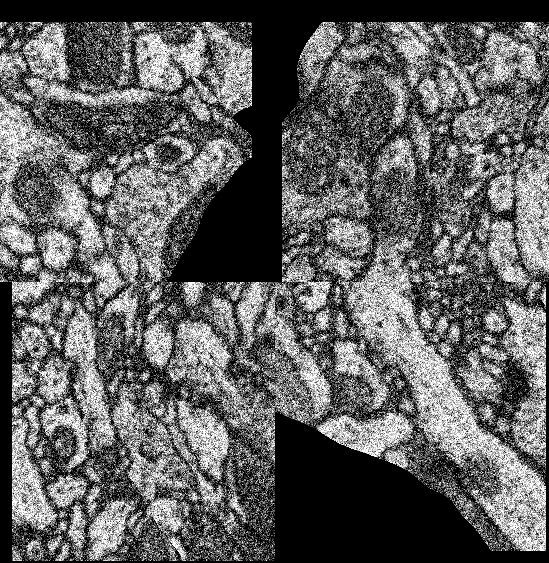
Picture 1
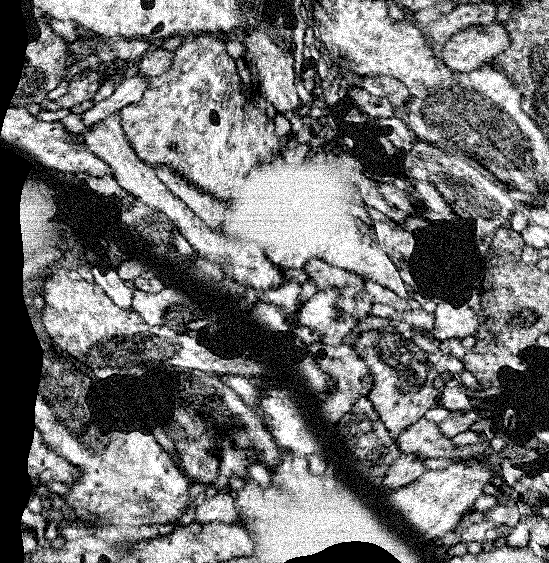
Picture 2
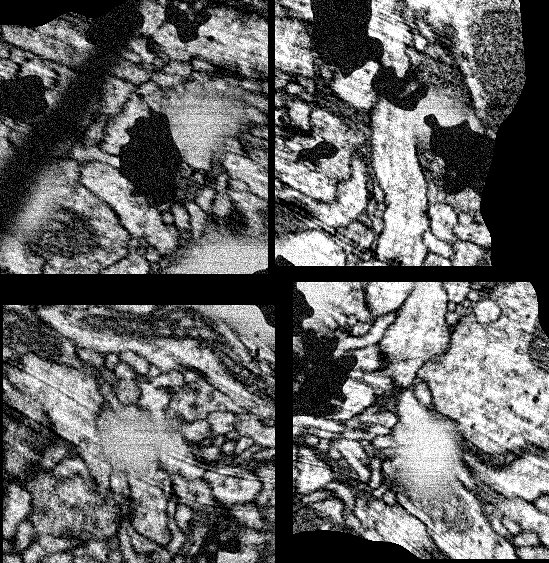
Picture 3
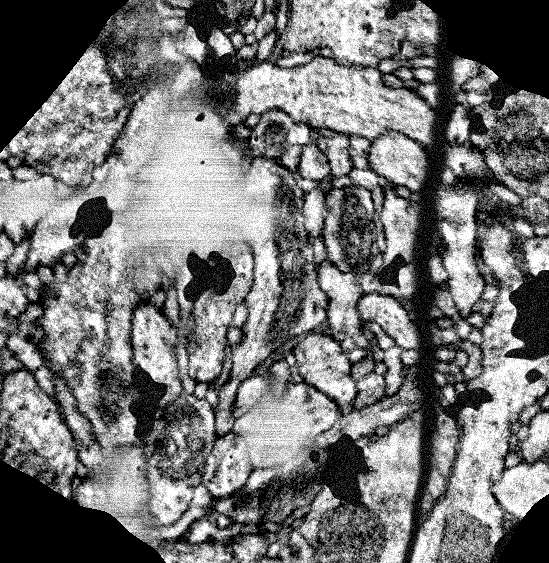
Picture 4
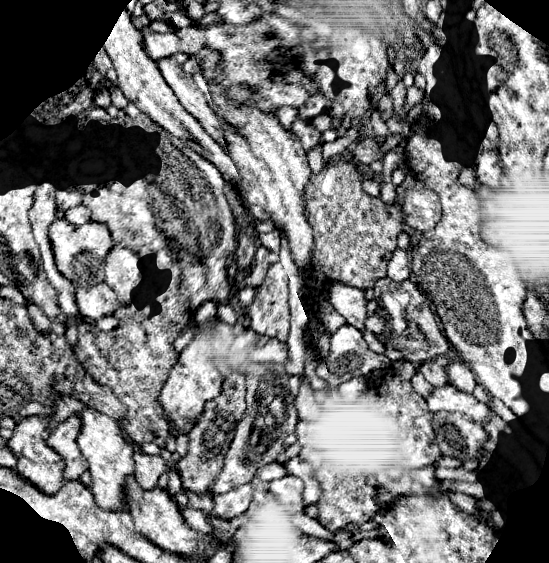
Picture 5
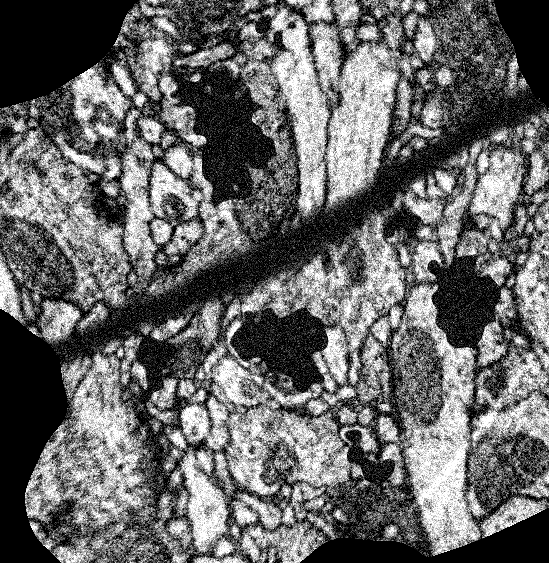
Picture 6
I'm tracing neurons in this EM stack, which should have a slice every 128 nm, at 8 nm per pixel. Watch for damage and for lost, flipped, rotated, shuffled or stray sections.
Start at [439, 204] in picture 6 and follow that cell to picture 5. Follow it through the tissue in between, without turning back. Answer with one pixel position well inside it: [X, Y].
[367, 151]

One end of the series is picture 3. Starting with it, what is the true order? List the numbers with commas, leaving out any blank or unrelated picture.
3, 4, 1, 2, 5, 6

